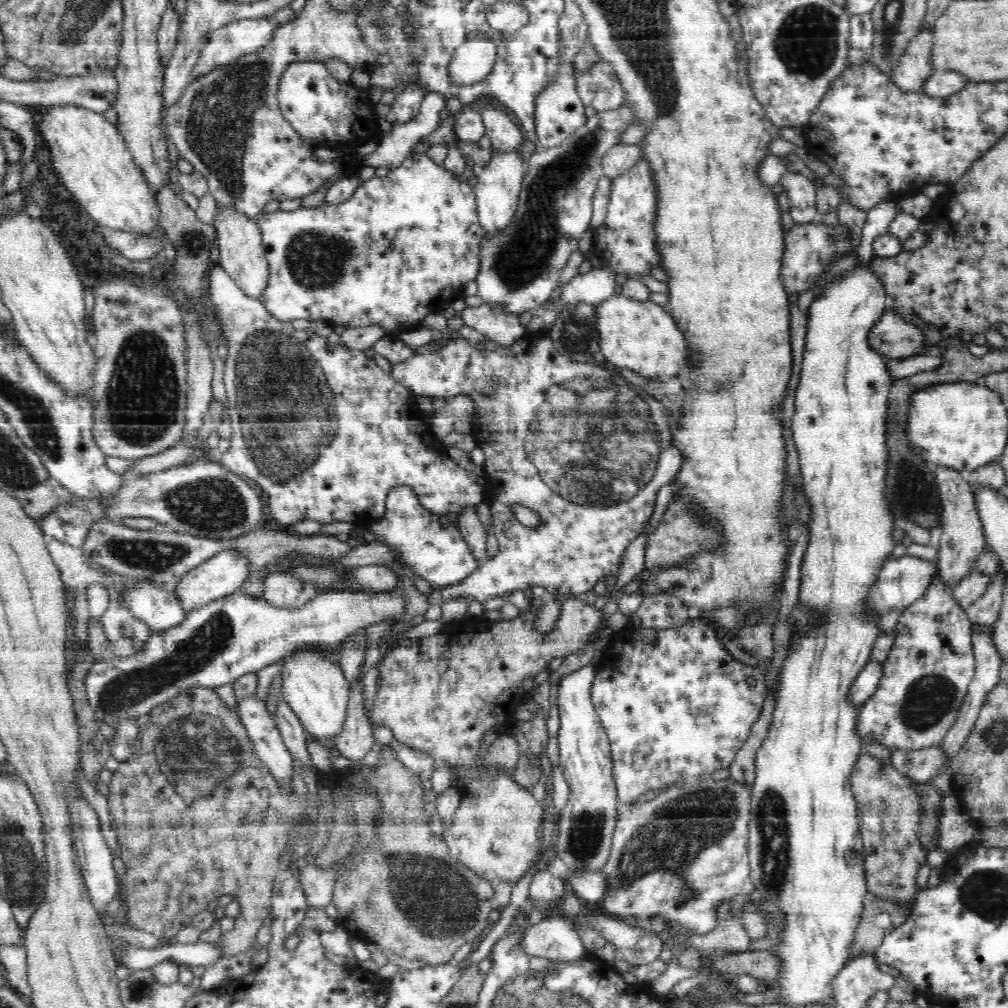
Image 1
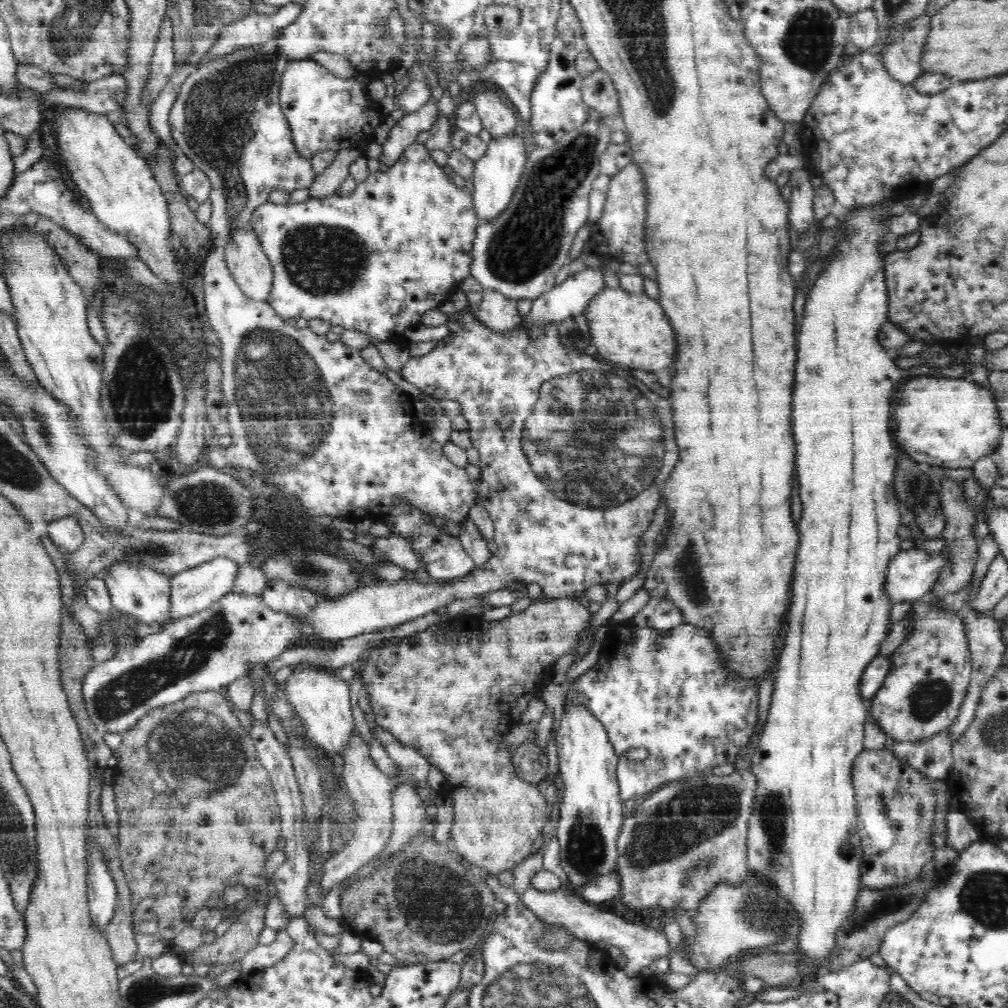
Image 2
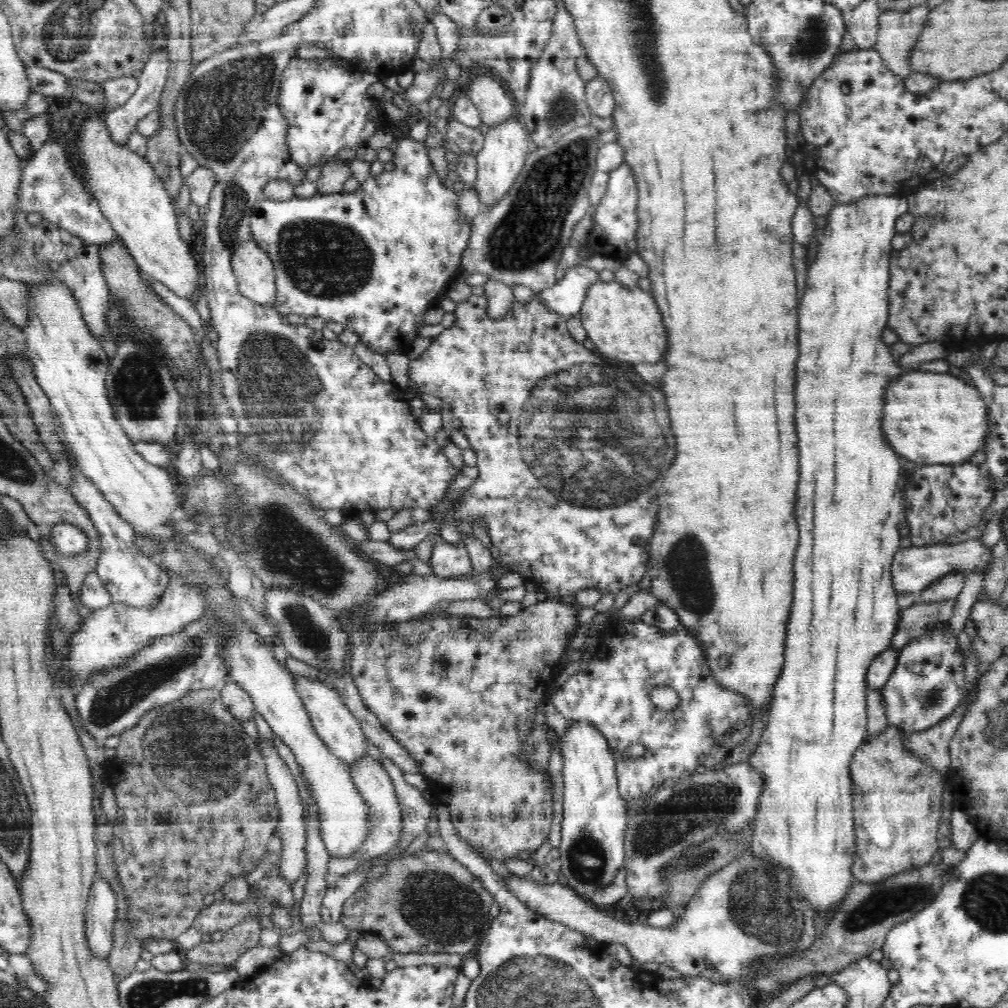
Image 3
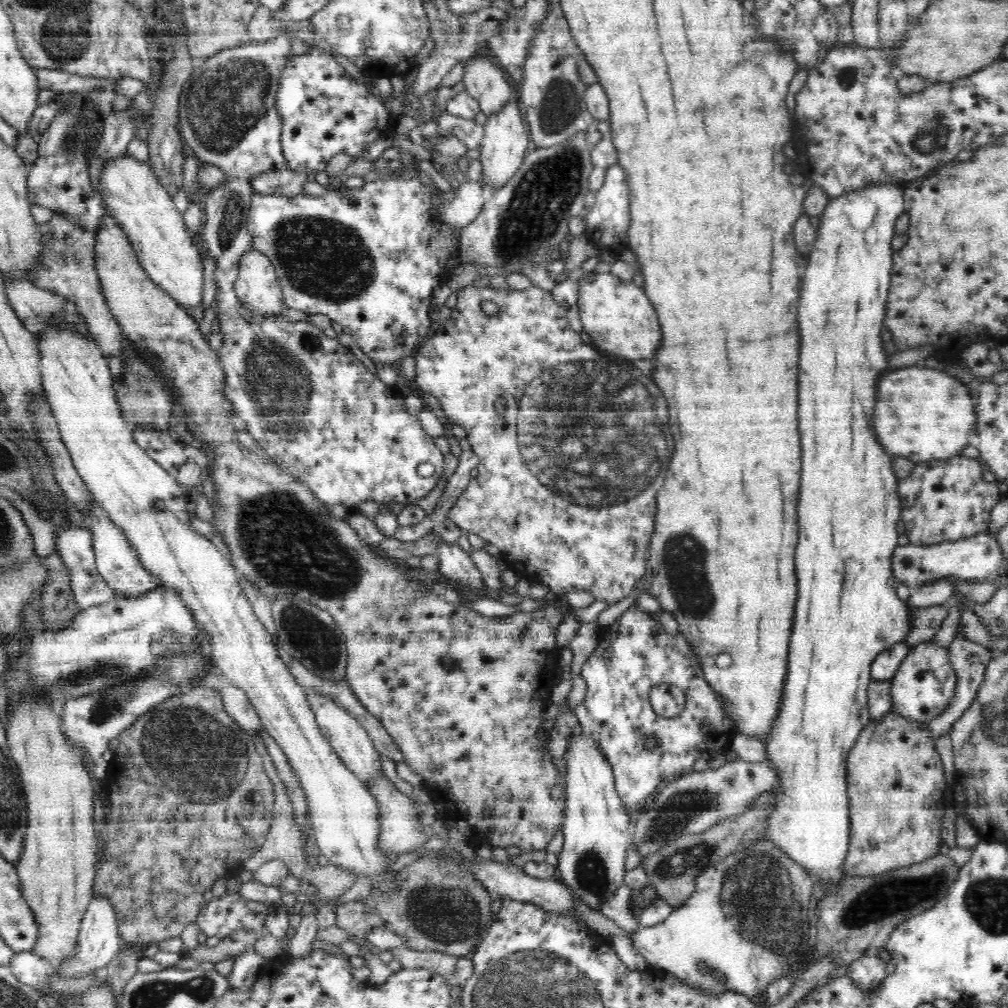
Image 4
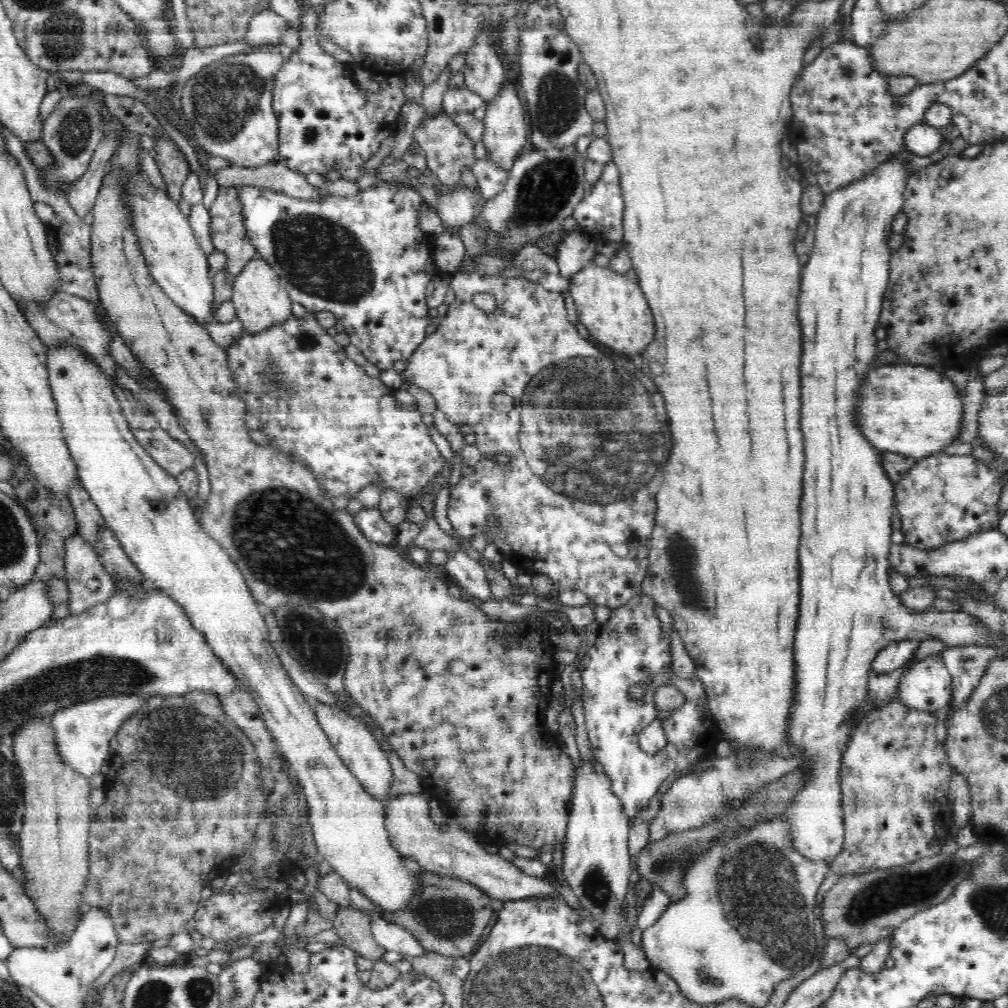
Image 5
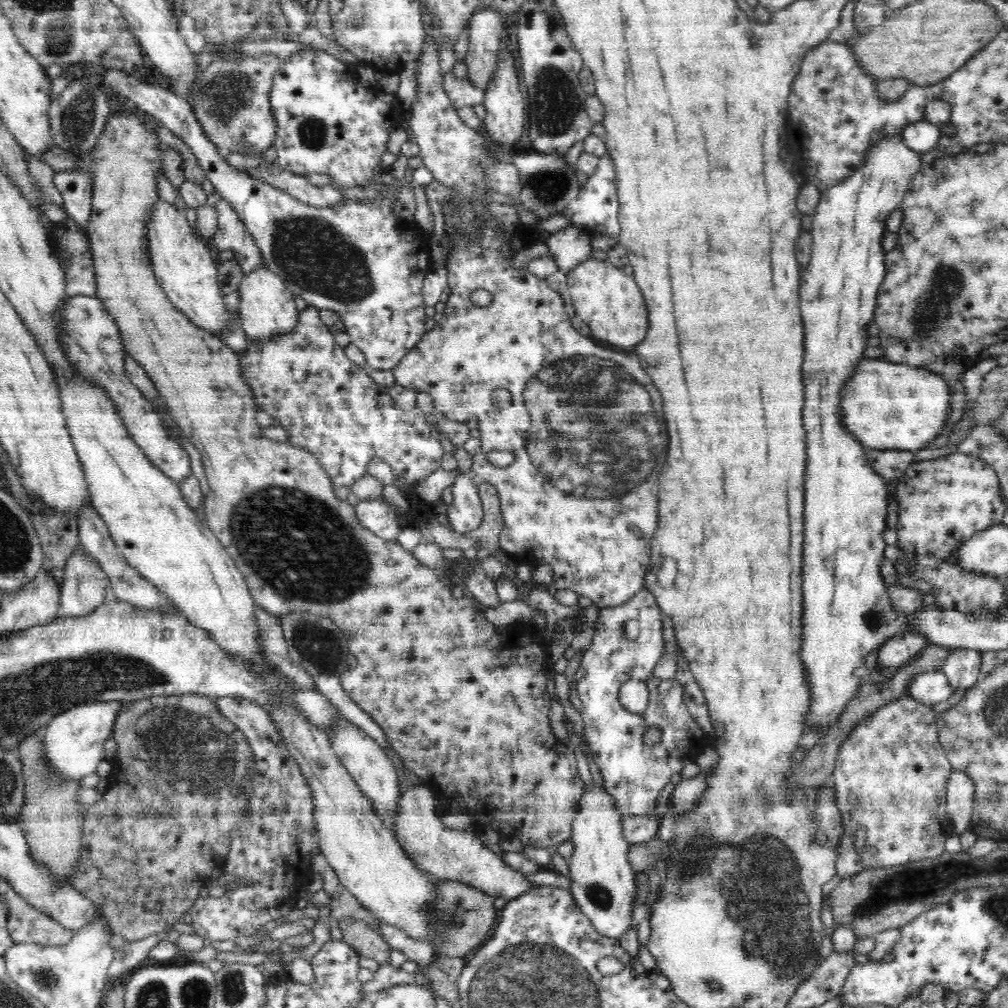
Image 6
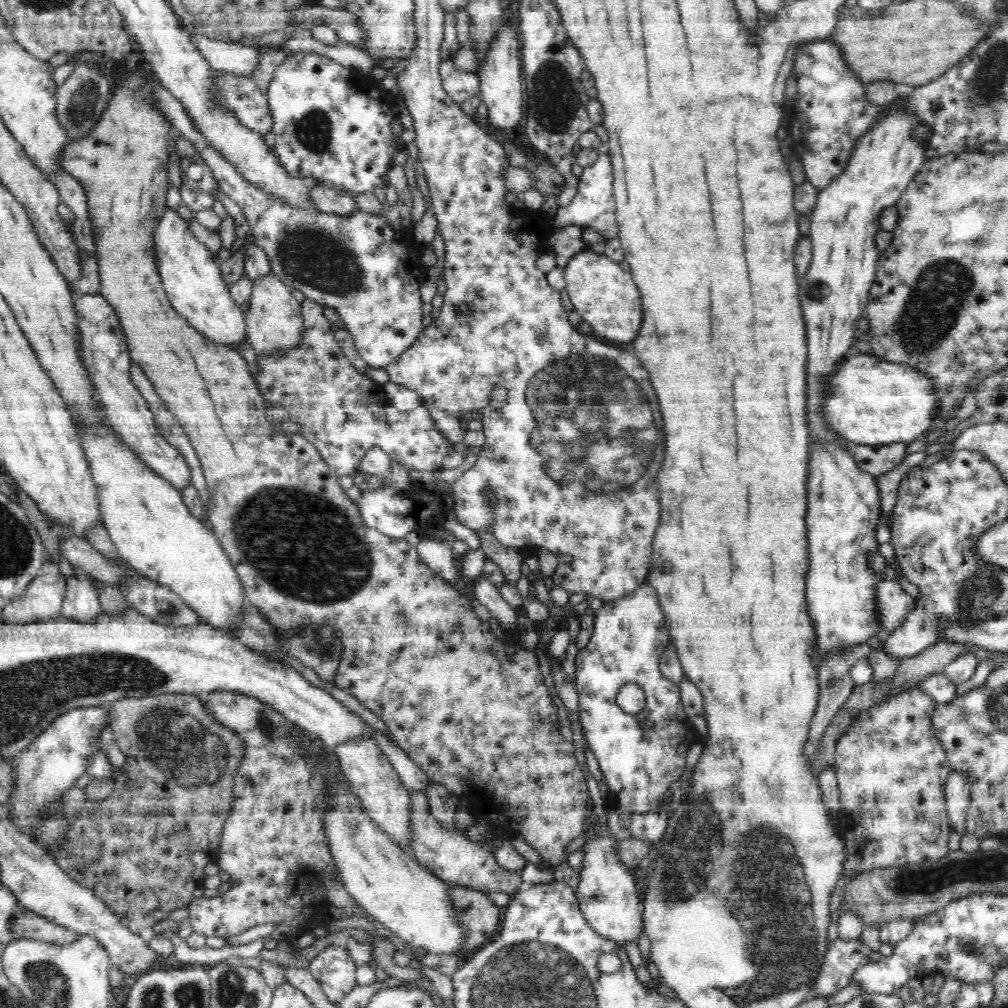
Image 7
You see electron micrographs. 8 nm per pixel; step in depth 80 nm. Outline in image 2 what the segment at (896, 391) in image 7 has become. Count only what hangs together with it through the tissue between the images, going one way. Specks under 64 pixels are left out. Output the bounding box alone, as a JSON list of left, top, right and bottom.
[892,377,1001,469]

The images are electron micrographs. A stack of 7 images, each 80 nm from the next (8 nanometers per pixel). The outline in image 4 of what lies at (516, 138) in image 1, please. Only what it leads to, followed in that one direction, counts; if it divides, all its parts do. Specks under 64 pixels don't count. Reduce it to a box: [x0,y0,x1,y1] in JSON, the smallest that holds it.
[464,56,512,118]

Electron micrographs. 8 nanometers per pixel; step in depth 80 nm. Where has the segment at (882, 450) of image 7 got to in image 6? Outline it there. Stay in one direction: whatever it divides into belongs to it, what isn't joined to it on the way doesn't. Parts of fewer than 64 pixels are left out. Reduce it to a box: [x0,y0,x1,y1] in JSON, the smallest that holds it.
[866,449,914,480]

